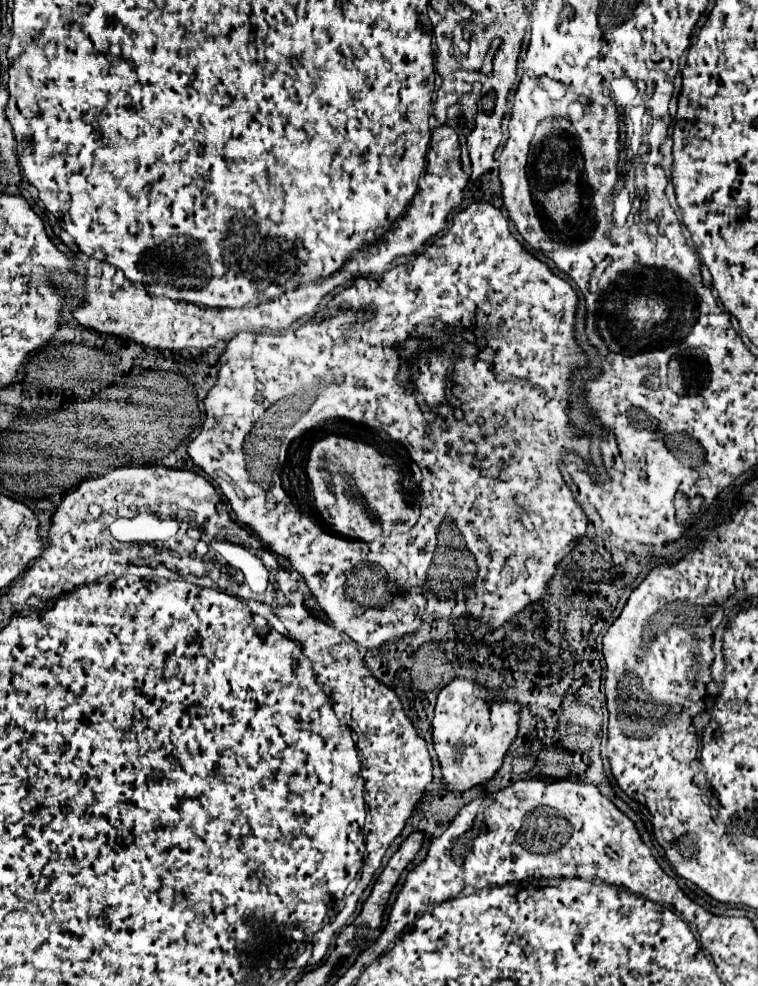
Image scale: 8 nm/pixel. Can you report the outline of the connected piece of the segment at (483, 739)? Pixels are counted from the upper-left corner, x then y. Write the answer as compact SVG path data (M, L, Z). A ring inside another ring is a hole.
M456 676L440 690L432 718L432 744L446 790L464 792L494 778L518 736L520 706L518 700L498 698L494 692L482 690L474 680L462 676Z

